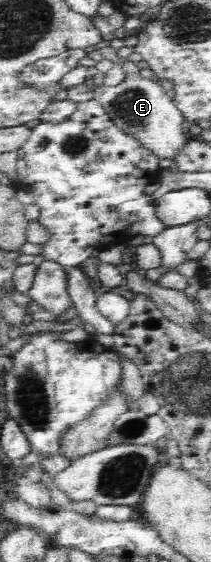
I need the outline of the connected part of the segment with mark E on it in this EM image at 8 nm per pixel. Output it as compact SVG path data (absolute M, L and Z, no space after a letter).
M124 60L122 63L125 77L123 82L115 86L96 86L91 79L87 79L86 84L94 92L96 99L110 119L122 127L124 132L137 138L139 142L145 144L146 148L154 152L159 158L174 160L176 152L189 141L189 135L182 130L182 123L185 121L180 109L176 106L166 89L158 84L154 79L142 77L136 63Z

